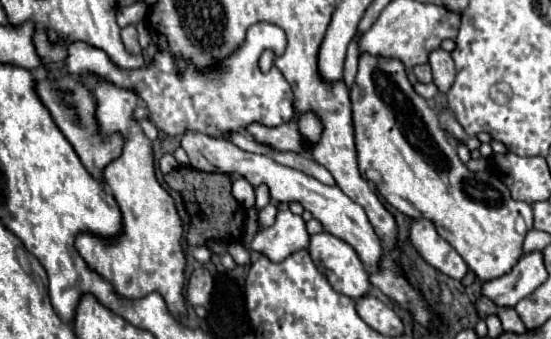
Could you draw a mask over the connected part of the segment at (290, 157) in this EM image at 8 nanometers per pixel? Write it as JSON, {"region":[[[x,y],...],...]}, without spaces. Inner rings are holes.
{"region":[[[274,153],[272,157],[274,157],[274,161],[278,161],[278,163],[282,163],[282,165],[288,165],[288,167],[292,167],[292,169],[298,169],[298,171],[302,171],[302,173],[306,173],[306,175],[312,175],[312,177],[316,177],[318,181],[322,181],[322,183],[326,183],[326,185],[334,185],[332,175],[330,175],[322,165],[318,165],[316,161],[312,161],[312,157],[308,157],[308,155],[298,155],[298,153]]]}

